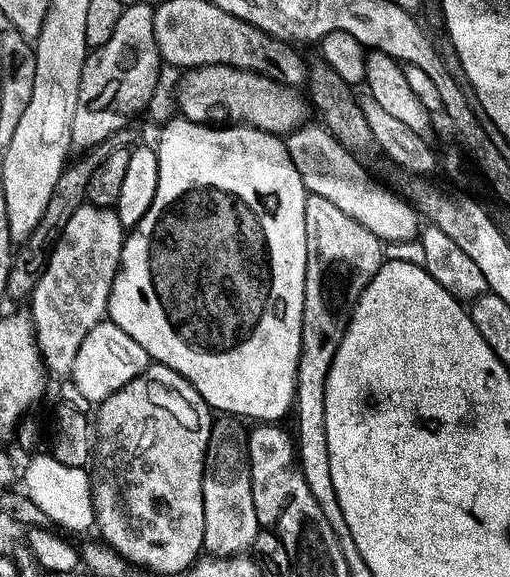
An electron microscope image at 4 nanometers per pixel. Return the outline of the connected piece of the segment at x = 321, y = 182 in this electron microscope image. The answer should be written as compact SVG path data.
M307 123L289 134L286 149L290 152L290 158L296 171L300 171L300 179L304 179L304 187L309 196L328 199L328 203L335 204L336 207L340 207L340 211L344 211L344 215L356 219L356 223L360 223L360 227L368 227L368 231L372 231L372 235L379 237L386 245L408 244L419 240L424 221L418 210L409 200L401 201L396 194L389 193L380 182L373 181L365 167L350 154L353 152L328 129L321 126L318 128L313 123Z

